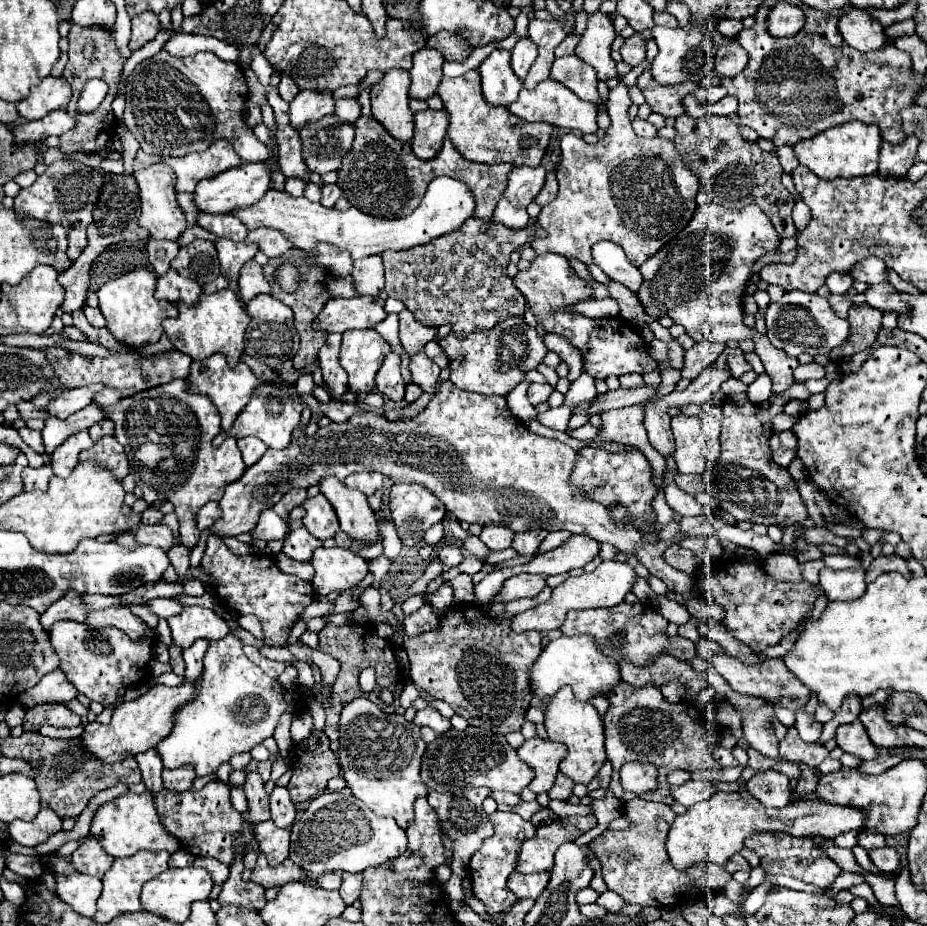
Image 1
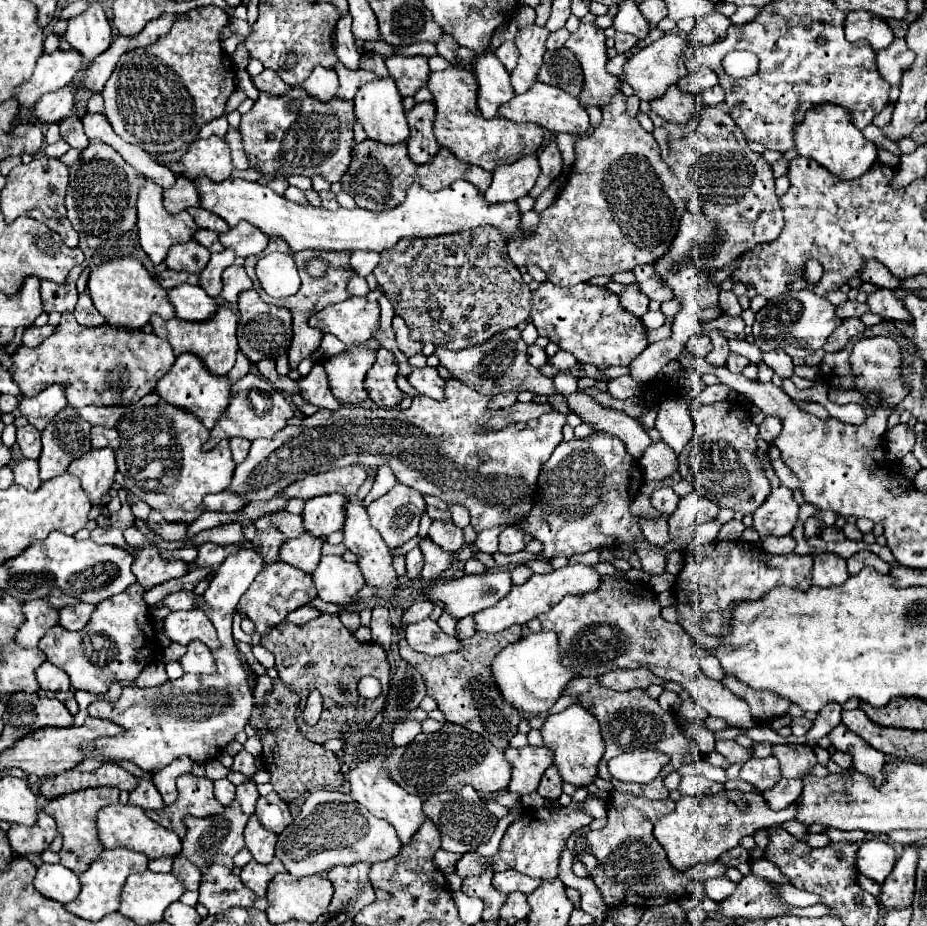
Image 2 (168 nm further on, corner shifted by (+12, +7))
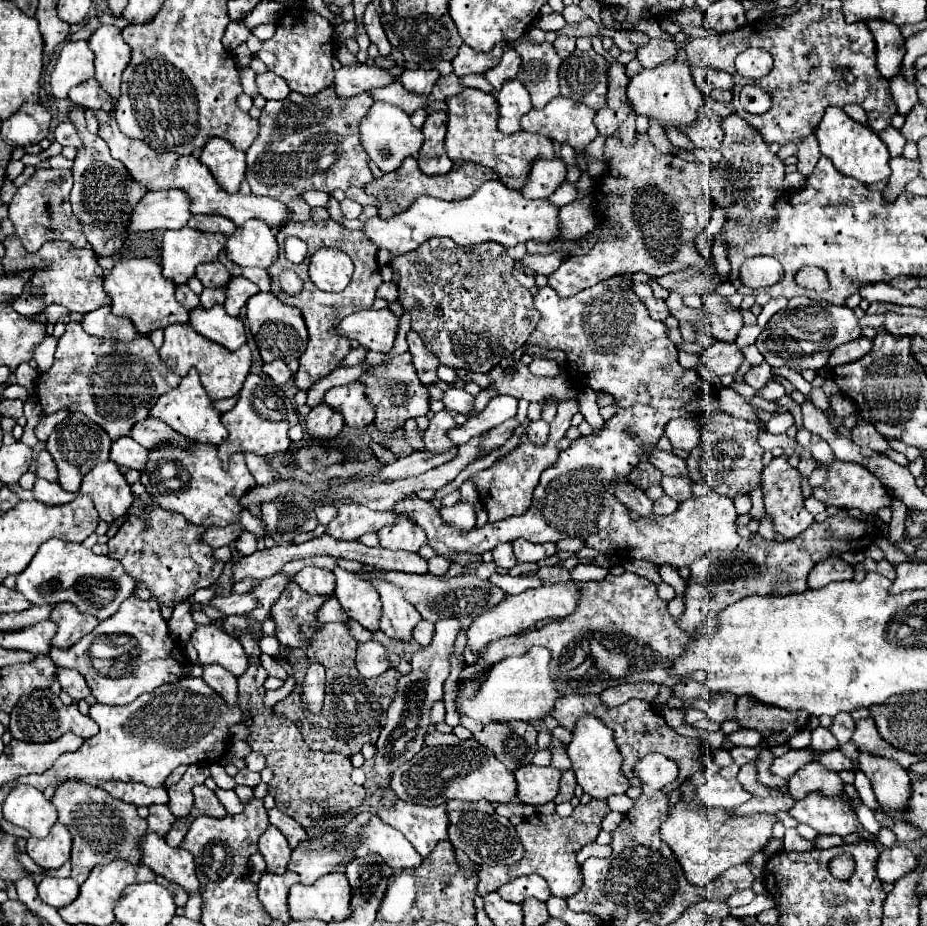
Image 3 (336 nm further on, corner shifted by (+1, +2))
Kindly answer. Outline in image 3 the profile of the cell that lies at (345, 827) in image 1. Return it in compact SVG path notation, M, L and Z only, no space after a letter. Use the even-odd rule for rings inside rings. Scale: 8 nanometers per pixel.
M359 813L355 815L341 831L329 833L323 837L317 837L315 841L305 841L305 845L299 845L291 853L291 861L287 865L287 871L293 871L301 877L303 885L313 885L321 875L333 873L341 867L341 863L351 861L353 857L365 855L365 853L379 853L383 861L393 869L393 871L403 871L403 869L415 869L421 865L419 853L413 849L413 845L403 837L401 831L393 829L391 825L385 825L379 817L371 813Z

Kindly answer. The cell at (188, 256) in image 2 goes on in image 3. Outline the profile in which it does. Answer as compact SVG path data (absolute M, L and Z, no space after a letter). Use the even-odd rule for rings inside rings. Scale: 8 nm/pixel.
M213 261L197 267L197 279L203 283L203 287L223 289L231 281L231 273L219 261Z

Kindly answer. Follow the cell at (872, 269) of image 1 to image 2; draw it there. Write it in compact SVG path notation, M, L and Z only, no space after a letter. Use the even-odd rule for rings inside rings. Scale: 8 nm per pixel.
M868 260L862 270L860 270L860 280L862 282L872 282L876 286L882 286L882 288L898 288L900 280L894 280L894 276L890 276L890 270L876 262L876 260Z

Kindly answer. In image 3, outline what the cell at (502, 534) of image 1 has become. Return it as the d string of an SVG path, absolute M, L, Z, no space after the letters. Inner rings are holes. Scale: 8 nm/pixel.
M501 543L493 549L493 561L497 567L503 567L503 569L511 569L517 565L517 559L513 555L513 547L511 543Z

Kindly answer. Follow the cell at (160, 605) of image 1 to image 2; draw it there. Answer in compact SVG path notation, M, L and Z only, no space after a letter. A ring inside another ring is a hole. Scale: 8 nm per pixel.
M174 592L164 596L162 604L170 610L186 610L186 608L194 608L194 592Z

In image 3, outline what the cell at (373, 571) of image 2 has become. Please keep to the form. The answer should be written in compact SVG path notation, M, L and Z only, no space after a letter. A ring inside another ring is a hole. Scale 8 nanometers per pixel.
M373 573L371 583L379 589L379 595L383 601L381 631L391 639L409 643L413 639L415 625L421 621L419 611L413 605L409 605L409 601L405 601L401 589L381 581L379 573Z

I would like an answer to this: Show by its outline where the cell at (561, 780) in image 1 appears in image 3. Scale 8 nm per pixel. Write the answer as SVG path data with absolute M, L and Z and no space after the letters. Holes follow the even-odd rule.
M565 771L565 773L561 775L561 789L559 789L559 795L555 797L555 803L565 803L565 801L571 801L575 787L577 787L575 773L573 773L573 771Z

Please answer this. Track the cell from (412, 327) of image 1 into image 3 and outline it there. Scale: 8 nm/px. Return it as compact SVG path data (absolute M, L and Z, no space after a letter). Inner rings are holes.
M409 331L407 343L409 343L409 353L413 355L413 365L417 369L421 383L423 385L435 385L439 381L439 377L437 377L437 367L441 365L439 359L425 349L425 345L417 333Z

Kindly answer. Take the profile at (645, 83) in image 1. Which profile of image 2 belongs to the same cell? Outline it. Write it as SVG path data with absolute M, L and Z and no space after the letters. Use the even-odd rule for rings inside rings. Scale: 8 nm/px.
M670 86L666 94L652 100L650 106L652 112L656 112L668 122L686 122L690 120L690 116L694 116L694 112L698 112L698 108L702 108L702 98L686 96L676 86Z

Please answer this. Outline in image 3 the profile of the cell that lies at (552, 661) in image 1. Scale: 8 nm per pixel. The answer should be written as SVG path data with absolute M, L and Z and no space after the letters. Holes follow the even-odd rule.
M533 647L521 657L507 657L505 661L491 667L487 679L475 689L473 697L459 697L459 713L479 721L479 723L507 723L507 721L535 721L551 713L553 703L559 693L555 691L555 681L549 677L549 657L545 647Z

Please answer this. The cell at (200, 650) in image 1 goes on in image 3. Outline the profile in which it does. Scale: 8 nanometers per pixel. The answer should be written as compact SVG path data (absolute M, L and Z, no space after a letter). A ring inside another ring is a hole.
M207 665L203 667L203 679L225 699L229 707L237 705L237 679L229 671L219 669L219 665Z

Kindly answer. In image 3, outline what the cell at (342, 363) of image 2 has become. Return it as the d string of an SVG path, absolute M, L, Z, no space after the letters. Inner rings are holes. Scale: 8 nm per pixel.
M359 381L329 389L323 401L335 411L343 413L345 425L349 427L365 427L373 421L373 407L365 401L363 385Z

